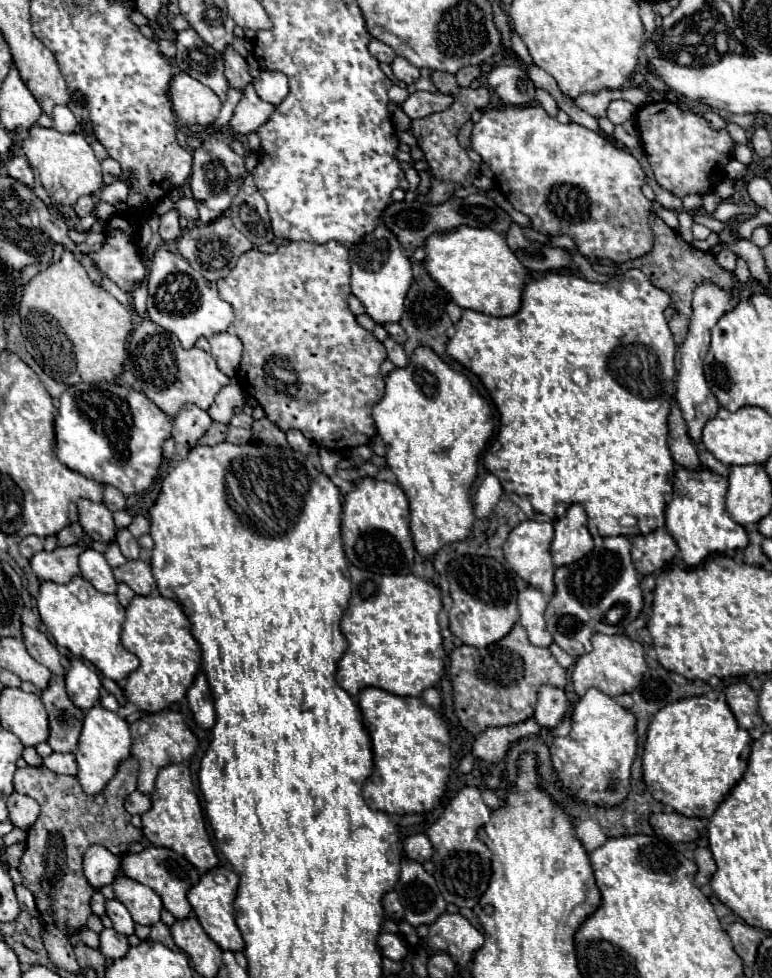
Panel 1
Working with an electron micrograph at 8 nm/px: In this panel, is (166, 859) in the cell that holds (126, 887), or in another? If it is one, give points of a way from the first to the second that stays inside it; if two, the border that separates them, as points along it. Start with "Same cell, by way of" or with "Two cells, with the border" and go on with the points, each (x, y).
Two cells, with the border (120, 875), (129, 876), (130, 878), (136, 880), (136, 882), (141, 882), (142, 884), (144, 884), (144, 886), (149, 886), (162, 899), (163, 909)

